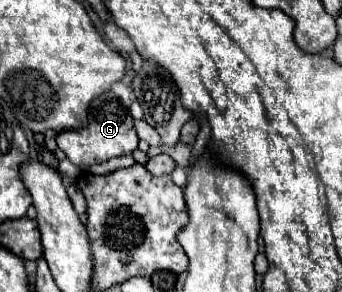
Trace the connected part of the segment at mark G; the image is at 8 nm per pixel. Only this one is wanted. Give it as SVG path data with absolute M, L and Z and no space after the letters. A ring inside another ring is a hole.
M111 91L93 99L87 127L77 129L77 131L61 131L55 141L71 163L75 163L77 167L85 167L85 169L97 163L105 163L119 155L129 155L137 149L137 133L133 127L133 117L129 109L119 101L119 97Z

